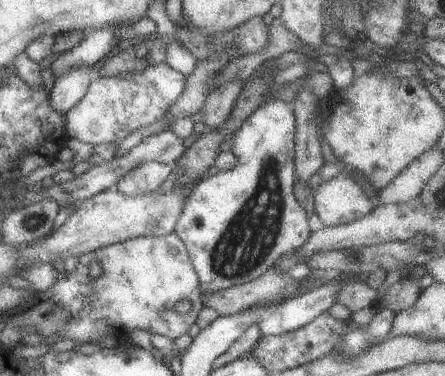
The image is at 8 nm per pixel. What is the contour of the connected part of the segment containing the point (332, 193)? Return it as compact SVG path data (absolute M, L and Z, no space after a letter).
M343 174L319 184L313 194L313 206L323 228L355 222L373 210L363 190Z

